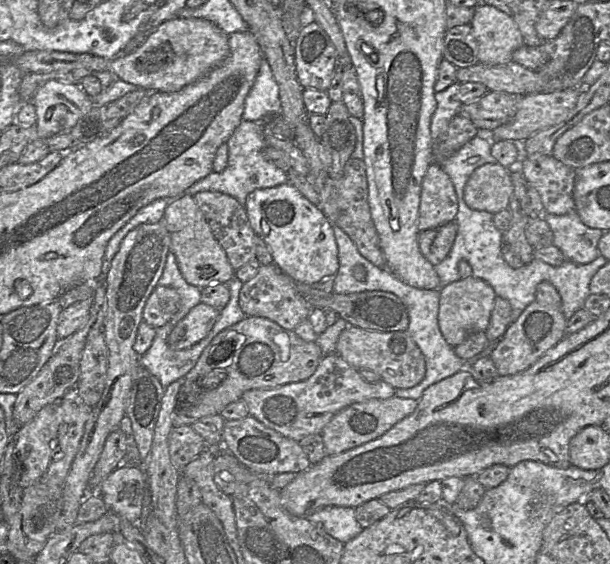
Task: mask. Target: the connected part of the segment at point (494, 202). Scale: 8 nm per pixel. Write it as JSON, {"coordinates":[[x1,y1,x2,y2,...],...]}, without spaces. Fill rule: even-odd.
{"coordinates":[[488,163,474,170,463,191,466,205,472,210,496,214,508,209,513,194,511,169]]}

